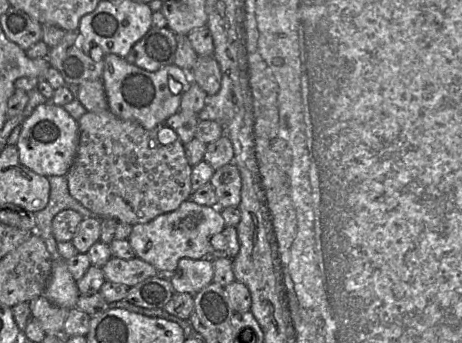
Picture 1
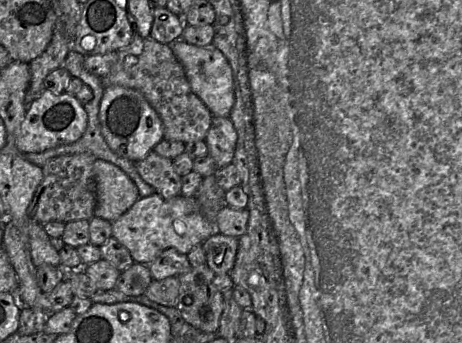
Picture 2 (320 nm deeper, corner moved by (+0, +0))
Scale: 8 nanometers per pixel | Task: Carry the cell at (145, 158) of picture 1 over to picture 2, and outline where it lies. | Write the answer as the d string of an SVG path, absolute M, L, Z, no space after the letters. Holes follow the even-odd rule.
M151 151L145 158L134 161L141 178L163 198L181 194L182 176L174 169L173 160Z

